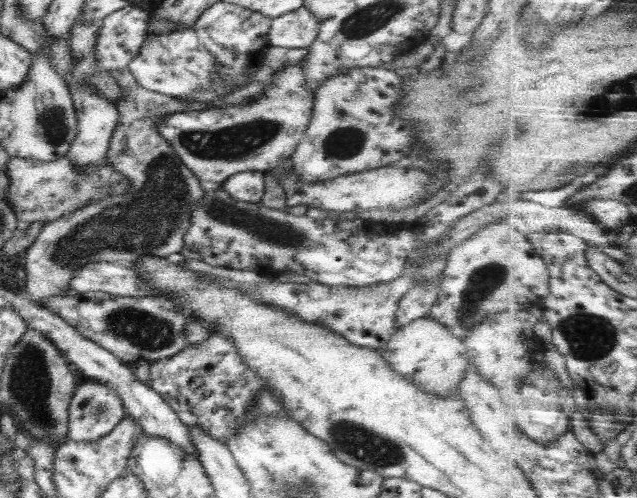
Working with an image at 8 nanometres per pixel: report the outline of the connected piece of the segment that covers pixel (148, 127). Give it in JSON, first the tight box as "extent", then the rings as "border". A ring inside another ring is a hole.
{"extent":[22,46,307,308],"border":[[[271,46],[265,52],[263,65],[248,84],[211,103],[185,103],[181,98],[148,90],[136,82],[128,67],[110,70],[112,78],[121,86],[123,96],[116,102],[119,119],[109,140],[107,159],[116,172],[129,180],[129,189],[121,195],[84,206],[78,212],[62,216],[60,220],[41,228],[37,240],[28,247],[22,258],[27,275],[24,291],[28,299],[39,307],[47,308],[44,298],[64,294],[76,271],[88,262],[110,261],[132,267],[133,262],[141,256],[179,258],[184,248],[184,234],[190,227],[192,207],[205,192],[197,176],[180,160],[171,144],[158,134],[155,128],[157,118],[161,114],[241,104],[247,98],[261,94],[273,82],[273,76],[280,68],[285,64],[301,62],[307,52],[307,48]]]}

